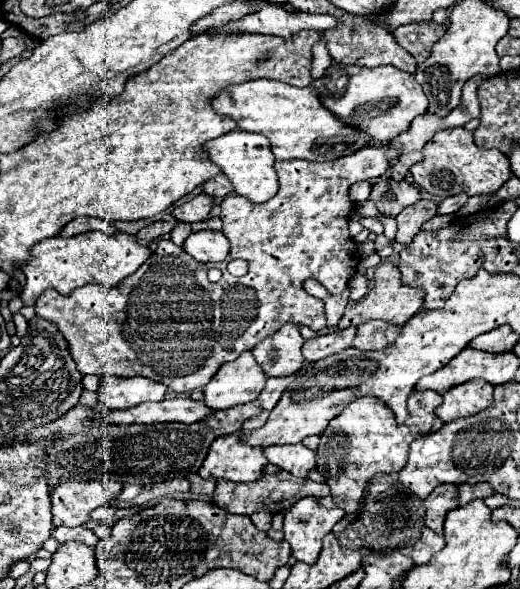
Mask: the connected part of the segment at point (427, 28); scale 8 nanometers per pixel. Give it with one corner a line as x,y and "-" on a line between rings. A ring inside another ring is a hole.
423,22
423,24
399,26
393,30
393,36
399,40
403,48
407,48
415,56
417,64
421,64
429,58
435,40
439,40
445,32
447,32
445,24

